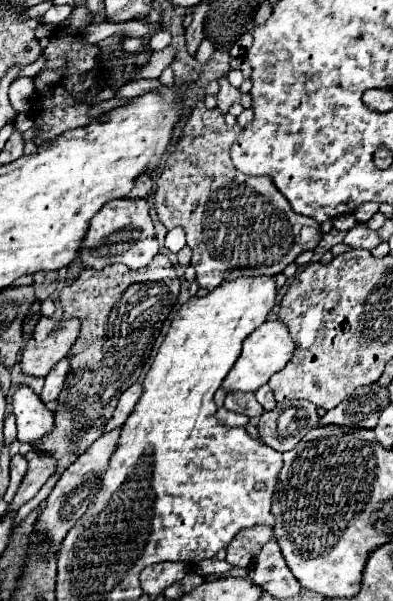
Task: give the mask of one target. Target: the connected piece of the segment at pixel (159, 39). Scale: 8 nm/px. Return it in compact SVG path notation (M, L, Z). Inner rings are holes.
M158 31L156 35L152 35L152 39L150 39L150 49L152 51L160 51L160 49L164 49L164 47L168 47L168 43L170 43L170 39L172 39L172 35L170 35L170 31Z

